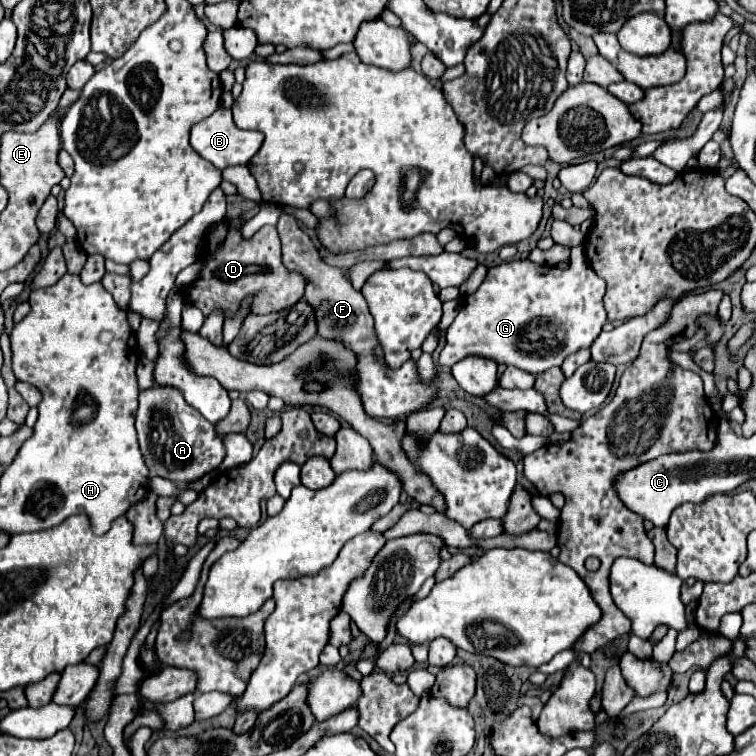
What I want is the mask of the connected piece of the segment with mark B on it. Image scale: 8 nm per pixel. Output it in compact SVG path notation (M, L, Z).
M219 107L211 117L199 121L191 129L191 147L209 163L213 163L217 169L225 169L231 165L247 165L251 157L259 151L263 143L261 131L243 131L233 123L231 111L225 107Z

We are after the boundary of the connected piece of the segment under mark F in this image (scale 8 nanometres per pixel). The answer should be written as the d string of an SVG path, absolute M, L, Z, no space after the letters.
M281 215L277 221L277 231L279 231L279 239L281 239L283 265L289 271L299 271L305 277L309 277L305 297L307 297L307 301L311 301L311 307L315 309L315 315L319 317L319 335L327 337L327 339L341 339L349 349L355 349L355 353L369 355L373 351L373 347L377 345L377 337L375 337L373 317L369 313L365 297L353 289L351 281L343 275L341 269L329 267L319 259L315 245L299 229L295 217Z

